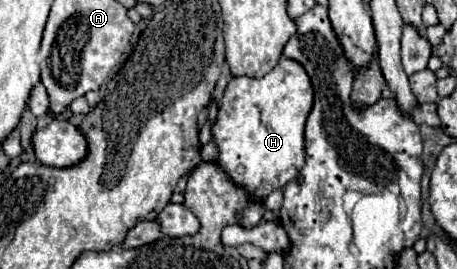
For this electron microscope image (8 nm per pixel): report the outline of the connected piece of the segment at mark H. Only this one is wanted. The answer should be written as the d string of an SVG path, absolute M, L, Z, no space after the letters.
M281 57L279 63L273 67L271 73L267 73L261 79L255 77L233 77L223 93L221 107L217 121L211 129L211 137L217 143L219 155L215 163L231 177L231 181L239 187L243 187L249 193L249 199L253 203L263 203L267 195L275 189L285 189L289 181L293 181L299 171L305 165L305 139L303 139L303 127L307 121L307 115L313 105L313 89L307 73L303 73L303 67L297 61L291 61L287 57Z

